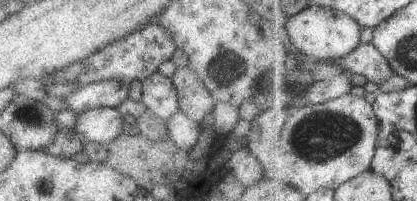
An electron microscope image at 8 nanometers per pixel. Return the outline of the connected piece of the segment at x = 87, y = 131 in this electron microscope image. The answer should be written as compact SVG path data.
M117 107L84 109L77 118L74 130L92 143L108 142L123 132L126 122L122 116Z

